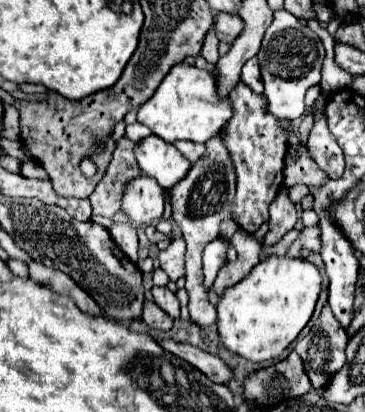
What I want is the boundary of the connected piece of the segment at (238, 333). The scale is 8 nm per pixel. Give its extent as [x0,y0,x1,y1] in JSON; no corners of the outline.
[218,257,322,361]

